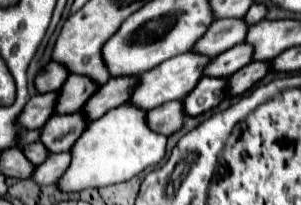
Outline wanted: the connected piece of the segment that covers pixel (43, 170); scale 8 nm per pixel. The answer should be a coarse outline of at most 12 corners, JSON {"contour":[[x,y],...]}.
{"contour":[[70,152],[50,154],[34,168],[30,180],[38,186],[56,184]]}

